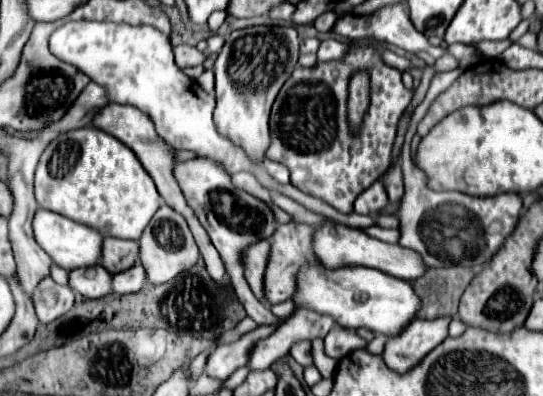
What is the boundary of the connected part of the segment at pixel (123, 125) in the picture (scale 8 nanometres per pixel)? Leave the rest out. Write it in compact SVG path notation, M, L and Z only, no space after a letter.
M111 104L111 106L107 106L105 110L99 110L99 114L97 114L97 118L95 118L93 124L97 124L99 130L103 130L103 132L115 136L117 140L121 140L123 144L127 144L127 146L135 152L135 156L139 158L139 162L143 164L143 168L145 168L145 170L149 172L149 176L153 178L153 182L155 182L161 198L163 198L173 210L177 210L179 214L183 214L183 218L187 220L189 228L193 230L193 236L197 238L197 244L199 244L199 250L201 250L201 254L203 254L203 260L205 260L205 264L207 264L207 268L209 268L209 274L211 274L217 282L223 282L223 278L225 278L225 266L223 266L223 262L221 262L221 256L217 254L215 246L211 244L211 240L209 240L205 228L201 226L195 210L187 204L187 200L185 200L185 196L183 196L183 192L181 192L181 188L179 188L179 184L177 184L177 178L175 178L175 174L173 174L175 164L177 164L175 150L155 132L153 120L151 120L145 112L141 112L139 108L135 108L135 106Z

